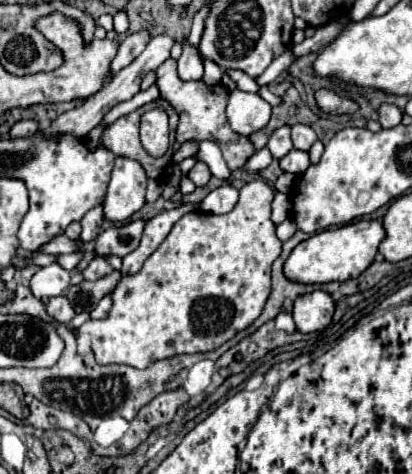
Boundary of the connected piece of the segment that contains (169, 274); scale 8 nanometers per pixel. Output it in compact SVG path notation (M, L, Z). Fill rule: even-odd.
M253 180L253 182L245 184L239 190L239 202L237 202L237 206L231 212L227 212L223 216L207 214L207 212L189 212L181 220L177 220L173 224L171 234L145 260L143 268L137 274L131 274L131 276L127 274L127 276L121 278L119 286L111 294L113 296L113 308L111 308L109 316L105 320L87 320L79 328L79 332L91 334L91 338L93 338L93 352L95 352L97 362L99 364L127 364L127 366L133 366L133 368L147 368L155 360L171 358L171 356L177 356L177 354L193 354L193 352L209 352L209 350L215 350L221 344L225 344L227 340L231 340L237 332L241 332L247 326L251 326L253 320L263 312L263 306L267 302L267 296L271 292L271 264L281 254L281 240L275 236L275 224L271 220L271 202L273 202L273 196L275 196L275 190L271 186L267 186L263 180Z

